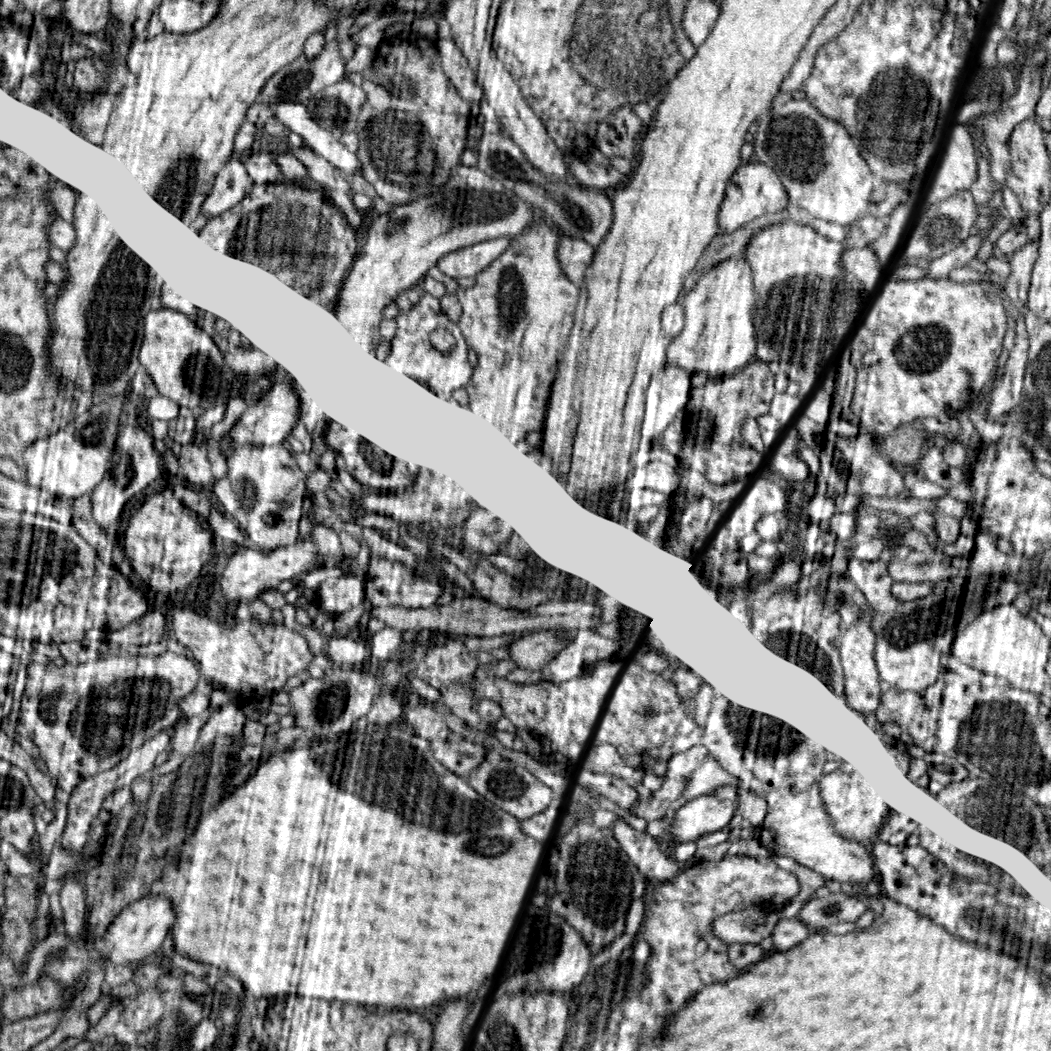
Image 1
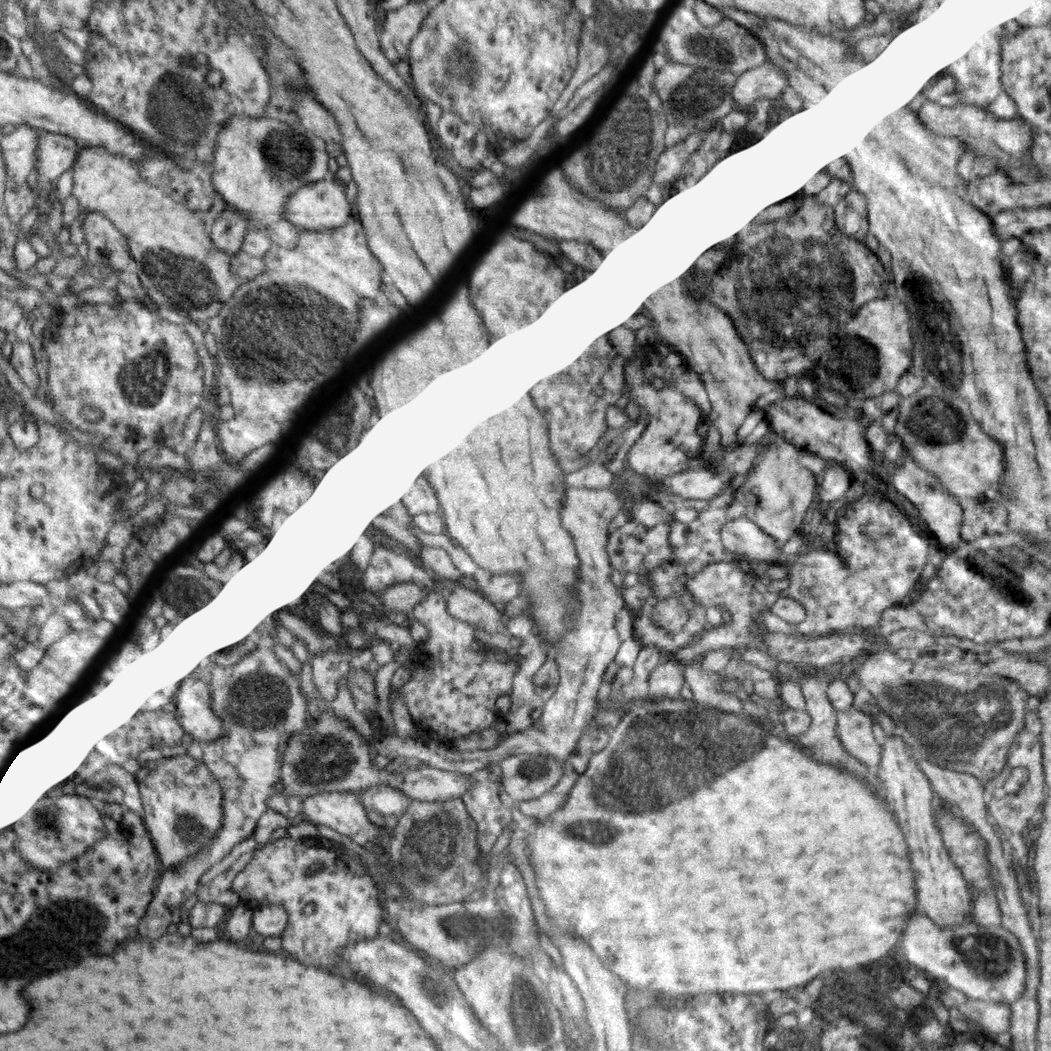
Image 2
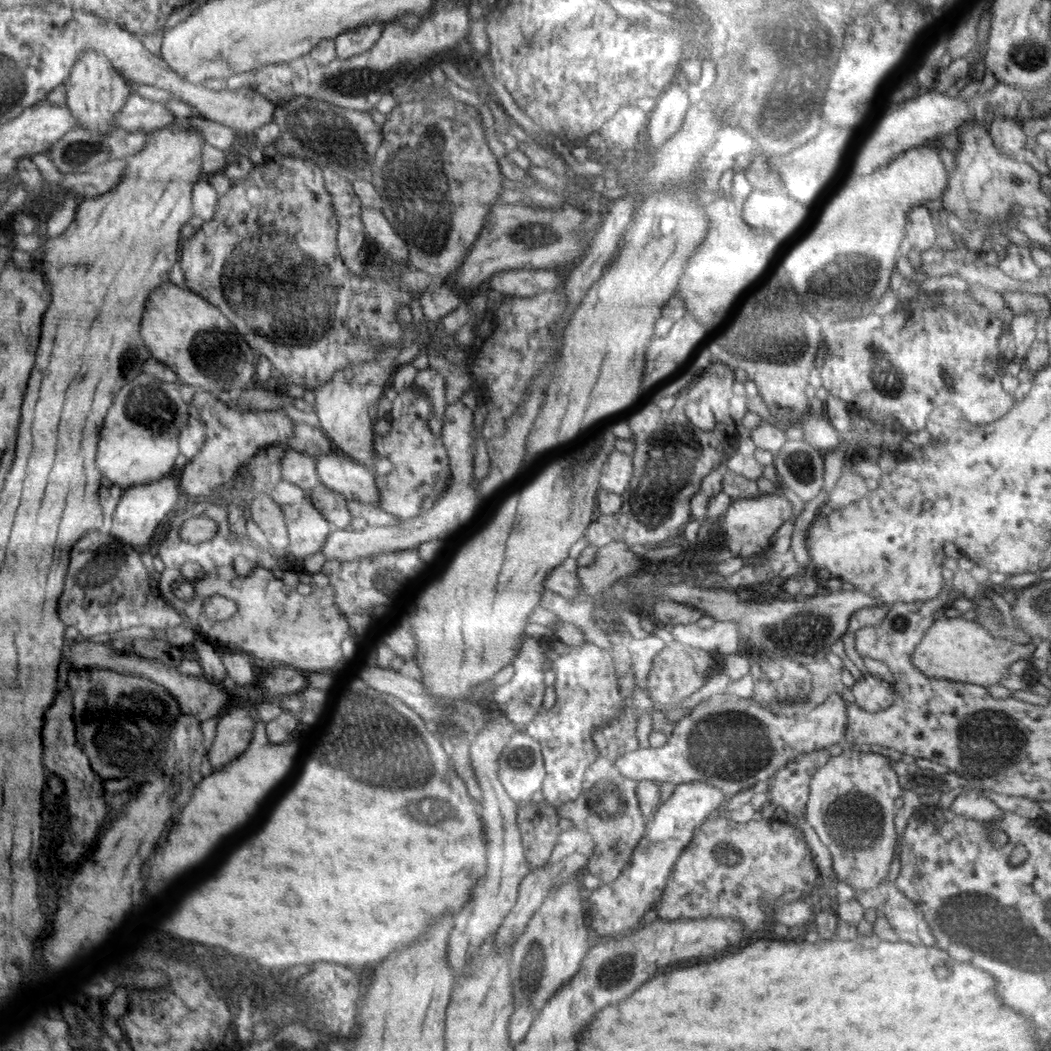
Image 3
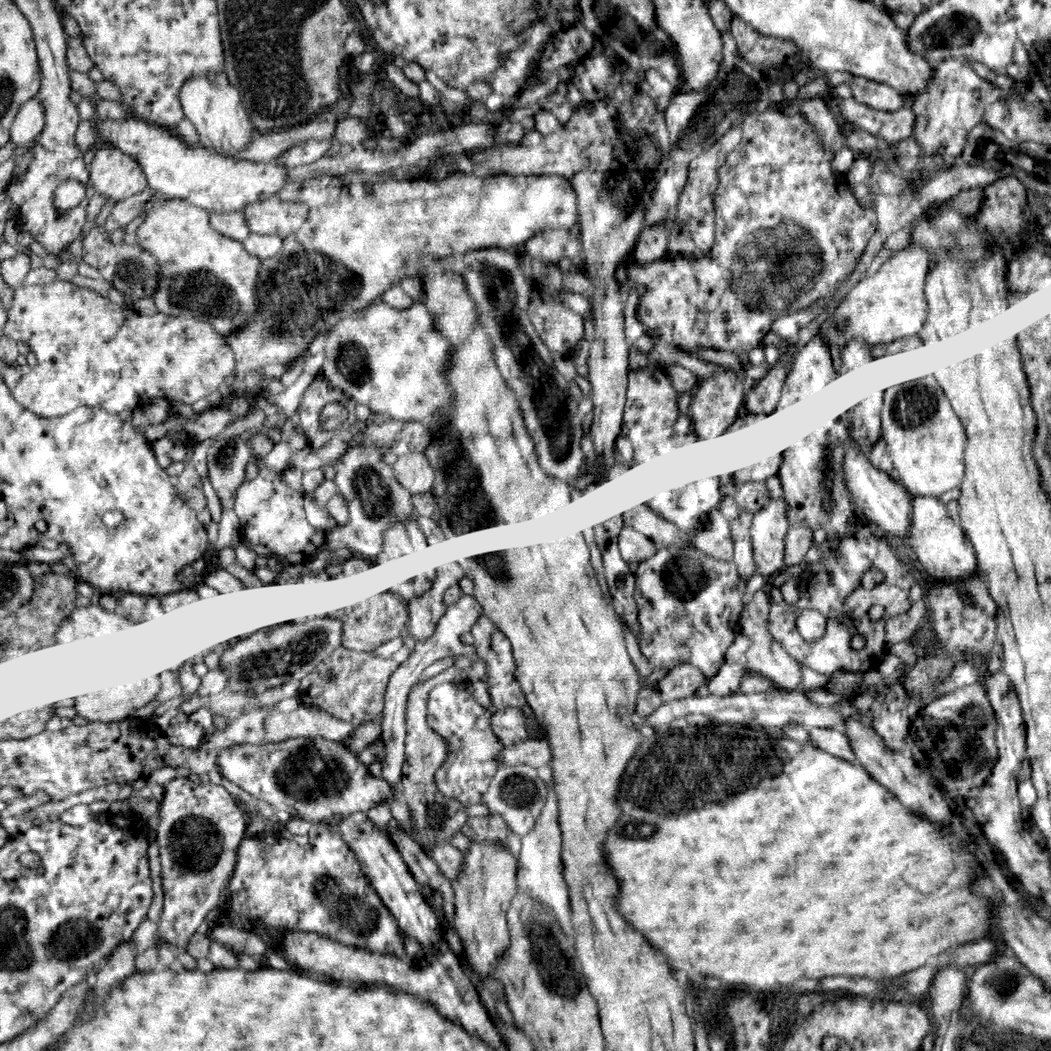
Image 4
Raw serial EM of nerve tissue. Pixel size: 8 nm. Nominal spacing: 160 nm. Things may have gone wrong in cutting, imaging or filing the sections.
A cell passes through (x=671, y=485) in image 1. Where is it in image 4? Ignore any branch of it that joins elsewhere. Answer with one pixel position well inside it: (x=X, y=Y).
(x=414, y=474)

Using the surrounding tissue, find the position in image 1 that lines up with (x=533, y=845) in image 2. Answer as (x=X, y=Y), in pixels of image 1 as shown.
(x=522, y=868)

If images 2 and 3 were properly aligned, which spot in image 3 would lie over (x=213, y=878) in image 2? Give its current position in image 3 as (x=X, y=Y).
(x=834, y=864)

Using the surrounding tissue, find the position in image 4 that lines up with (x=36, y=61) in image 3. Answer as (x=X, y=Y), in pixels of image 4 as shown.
(x=1012, y=44)

